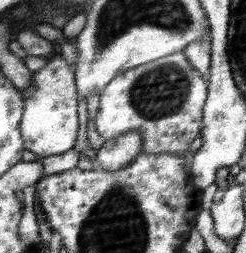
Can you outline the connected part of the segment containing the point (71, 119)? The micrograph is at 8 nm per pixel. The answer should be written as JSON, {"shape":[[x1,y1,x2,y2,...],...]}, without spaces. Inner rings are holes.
{"shape":[[58,53,49,59,47,65,34,74,32,83,28,89,22,91,26,96,26,111,22,120,22,133,27,143,28,150,42,155,43,158,58,155,73,150,79,140,79,89,76,68,69,64,69,57]]}

